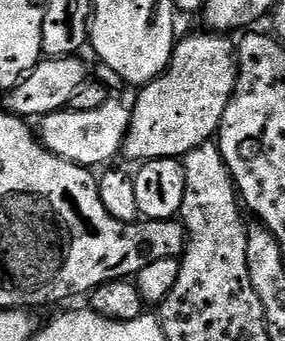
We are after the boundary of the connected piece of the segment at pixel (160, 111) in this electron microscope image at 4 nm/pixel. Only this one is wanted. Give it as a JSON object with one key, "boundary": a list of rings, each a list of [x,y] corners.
{"boundary":[[[202,30],[199,36],[186,36],[177,41],[174,46],[174,53],[170,59],[170,65],[166,68],[161,76],[157,76],[152,83],[145,85],[141,89],[142,92],[138,96],[138,101],[132,104],[130,113],[130,129],[126,135],[126,143],[124,145],[124,156],[130,160],[138,160],[137,162],[145,162],[148,160],[172,160],[175,158],[184,158],[192,150],[196,150],[196,146],[213,141],[215,139],[220,122],[224,118],[224,110],[228,106],[228,102],[234,96],[234,87],[238,81],[238,57],[236,55],[235,41],[226,34],[215,34],[209,30]]]}

